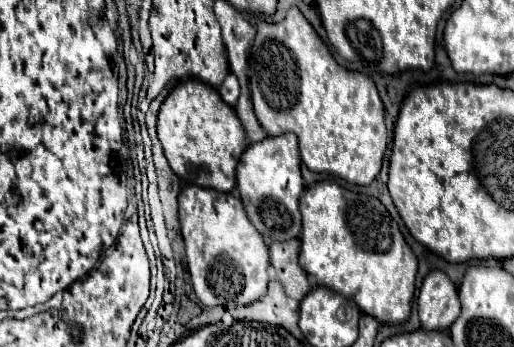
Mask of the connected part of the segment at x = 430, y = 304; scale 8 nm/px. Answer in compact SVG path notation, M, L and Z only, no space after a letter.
M430 271L424 277L418 295L418 315L422 329L438 331L448 329L460 315L458 289L444 271Z

